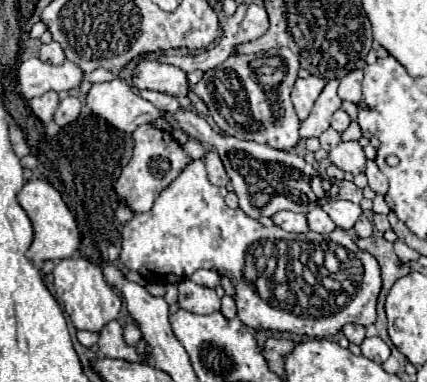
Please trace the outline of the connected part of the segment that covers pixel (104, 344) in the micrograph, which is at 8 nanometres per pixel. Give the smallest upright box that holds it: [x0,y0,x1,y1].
[98,320,144,362]

